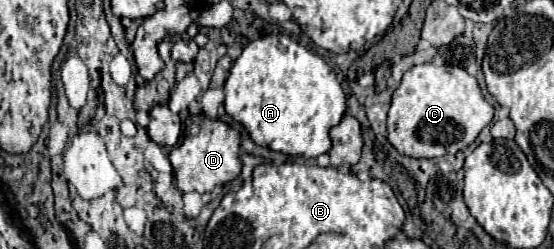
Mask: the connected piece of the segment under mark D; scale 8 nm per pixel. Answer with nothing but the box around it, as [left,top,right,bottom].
[169,114,241,192]

